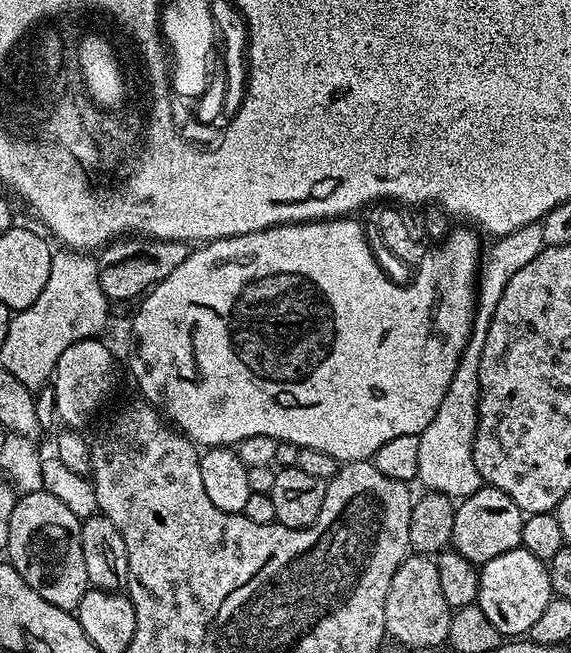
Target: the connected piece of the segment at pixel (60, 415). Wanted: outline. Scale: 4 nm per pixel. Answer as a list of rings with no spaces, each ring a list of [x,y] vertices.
[[[88,338],[75,342],[62,352],[56,364],[52,387],[57,419],[74,430],[82,428],[112,388],[112,371],[116,368],[116,360],[111,350],[100,341],[98,338]]]

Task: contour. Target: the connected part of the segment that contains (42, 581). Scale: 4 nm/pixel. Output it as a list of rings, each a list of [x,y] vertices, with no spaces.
[[[26,492],[17,499],[10,514],[10,538],[6,549],[7,563],[46,602],[75,613],[78,602],[88,593],[86,558],[82,558],[82,520],[46,492]]]

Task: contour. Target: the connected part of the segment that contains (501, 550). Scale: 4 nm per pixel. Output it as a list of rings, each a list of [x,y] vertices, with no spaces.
[[[481,486],[477,492],[463,497],[456,504],[451,547],[462,554],[462,558],[482,566],[490,562],[490,558],[498,558],[498,554],[506,554],[520,547],[524,517],[525,513],[514,506],[514,502],[509,496],[502,494],[502,490]]]

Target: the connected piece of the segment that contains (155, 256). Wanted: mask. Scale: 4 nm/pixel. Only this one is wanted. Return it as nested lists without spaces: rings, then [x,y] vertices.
[[[151,238],[113,240],[112,243],[105,244],[103,248],[99,249],[96,260],[98,282],[101,283],[101,288],[109,301],[135,301],[151,292],[152,287],[158,282],[162,282],[170,274],[174,274],[174,270],[178,270],[178,266],[182,266],[182,262],[188,257],[189,251],[189,245],[183,240],[153,240]]]

